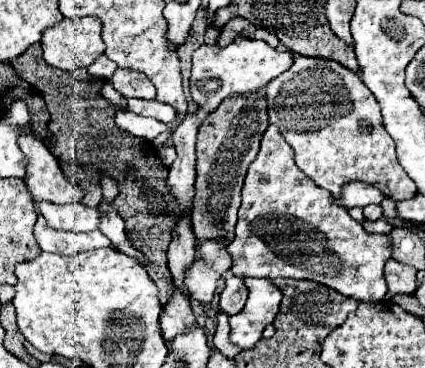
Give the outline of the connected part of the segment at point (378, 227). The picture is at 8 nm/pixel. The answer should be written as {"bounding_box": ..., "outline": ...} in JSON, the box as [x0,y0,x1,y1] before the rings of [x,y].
{"bounding_box":[363,218,393,234],"outline":[[[381,218],[381,220],[375,220],[375,222],[369,222],[369,220],[365,220],[365,222],[363,222],[363,228],[365,228],[367,232],[389,234],[389,230],[393,230],[393,224],[391,224],[389,220],[385,220],[385,218]]]}

